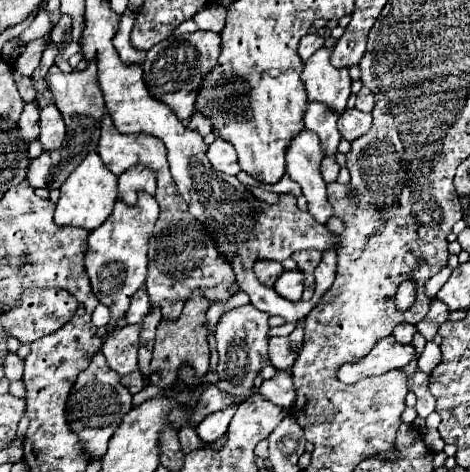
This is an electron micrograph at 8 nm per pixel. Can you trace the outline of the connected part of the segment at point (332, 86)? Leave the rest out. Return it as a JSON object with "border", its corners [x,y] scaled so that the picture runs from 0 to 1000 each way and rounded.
{"border":[[[694,100],[677,104],[664,125],[651,133],[643,172],[651,176],[655,210],[694,218],[711,235],[732,235],[736,214],[745,206],[745,159],[740,146],[715,146],[702,133],[702,108]]]}

